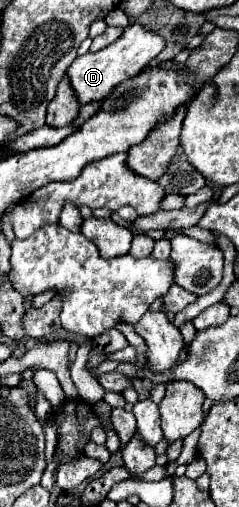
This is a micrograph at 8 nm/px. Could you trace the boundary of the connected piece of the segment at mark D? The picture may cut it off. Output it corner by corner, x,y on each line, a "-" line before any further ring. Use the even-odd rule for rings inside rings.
128,25
112,45
96,53
86,53
82,57
76,57
66,71
66,77
80,105
92,101
104,101
116,85
120,85
130,77
136,77
162,49
164,49
164,41
160,41
156,33
148,33
146,29
140,29
140,25

